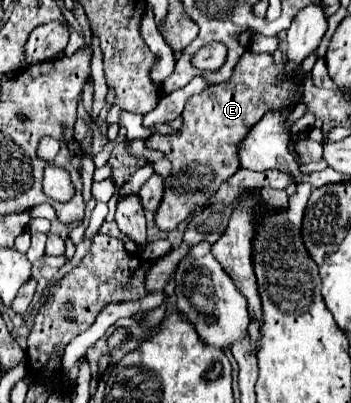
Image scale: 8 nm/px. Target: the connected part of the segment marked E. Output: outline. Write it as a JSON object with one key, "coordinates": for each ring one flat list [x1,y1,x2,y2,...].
{"coordinates":[[245,51,243,57,237,61,231,79,219,85,211,85,199,95,193,95,183,109,183,127,175,135,151,135,147,145,151,149,159,149,165,157,173,163,173,175,165,179,165,195,155,213,155,223,159,229,169,231,175,229,181,221,185,221,193,211,203,207,219,189,223,181,227,181,239,169,239,143,247,137,251,127,265,117,269,111,289,109,293,111,303,99,303,83,295,77,295,73,287,75,283,63,275,63,273,55,269,53,253,53]]}

